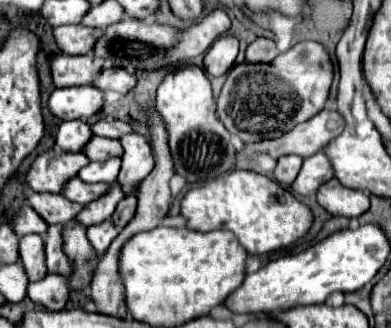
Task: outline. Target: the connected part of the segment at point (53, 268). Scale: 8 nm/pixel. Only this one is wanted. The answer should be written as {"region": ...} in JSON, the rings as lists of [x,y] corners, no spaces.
{"region":[[[51,225],[47,229],[47,239],[45,239],[45,259],[47,259],[47,269],[49,273],[61,273],[67,275],[71,271],[71,263],[65,257],[61,249],[61,225]]]}

